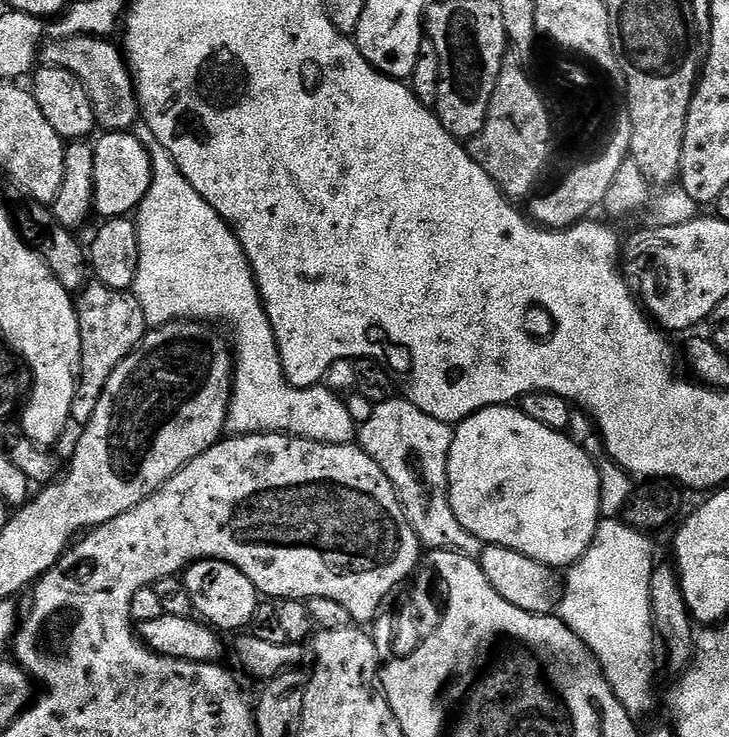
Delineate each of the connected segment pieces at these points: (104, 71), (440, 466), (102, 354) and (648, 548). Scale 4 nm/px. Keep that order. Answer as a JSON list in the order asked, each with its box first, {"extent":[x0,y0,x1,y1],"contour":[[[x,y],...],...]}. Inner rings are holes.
[{"extent":[42,36,141,132],"contour":[[[99,36],[49,39],[43,45],[42,60],[47,67],[61,68],[79,78],[96,111],[96,123],[104,132],[127,132],[135,129],[141,119],[140,99],[136,97],[136,82],[125,53],[117,45],[116,49],[112,42]]]},{"extent":[358,398,482,558],"contour":[[[397,398],[375,405],[368,424],[359,425],[358,444],[365,450],[370,449],[374,459],[379,460],[386,478],[390,478],[396,487],[396,494],[421,545],[432,550],[451,548],[476,558],[481,554],[482,541],[469,534],[458,518],[454,518],[454,510],[448,501],[448,455],[452,434],[449,425],[430,418],[430,414],[422,414],[422,410],[415,408],[410,401]],[[372,432],[384,440],[372,444]],[[416,492],[424,492],[424,496]]]},{"extent":[72,282,146,426],"contour":[[[92,282],[79,293],[76,313],[82,334],[82,358],[80,379],[76,386],[76,397],[72,407],[72,420],[83,426],[90,422],[110,374],[118,370],[120,363],[144,340],[146,325],[144,311],[131,291],[116,292],[99,282]]]},{"extent":[558,519,658,718],"contour":[[[601,519],[596,527],[596,537],[584,552],[581,560],[567,569],[564,585],[564,600],[558,615],[570,630],[588,647],[604,674],[604,680],[633,718],[652,708],[652,647],[658,644],[656,626],[650,598],[650,580],[654,567],[652,544],[645,533],[625,524],[623,519]]]}]

